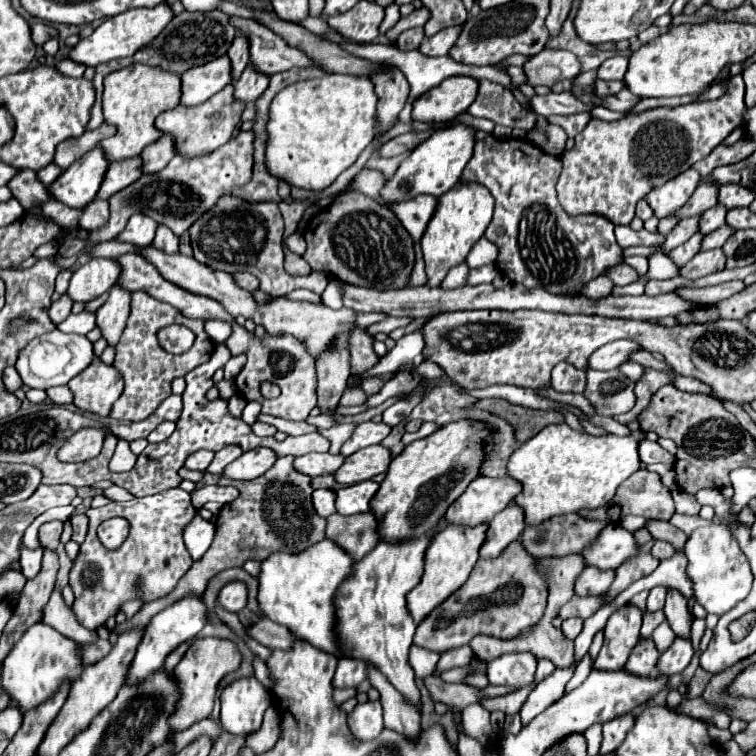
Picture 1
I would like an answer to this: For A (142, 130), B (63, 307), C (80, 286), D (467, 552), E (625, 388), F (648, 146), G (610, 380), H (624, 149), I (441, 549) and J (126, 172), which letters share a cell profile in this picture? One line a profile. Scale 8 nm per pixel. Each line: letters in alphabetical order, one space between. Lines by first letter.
A
B
C
D I
E G
F H
J

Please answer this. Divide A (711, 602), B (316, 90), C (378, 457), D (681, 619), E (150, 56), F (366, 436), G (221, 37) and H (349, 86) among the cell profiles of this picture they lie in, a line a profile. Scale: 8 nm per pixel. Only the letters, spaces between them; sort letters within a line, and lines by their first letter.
A
B H
C
D
E G
F

